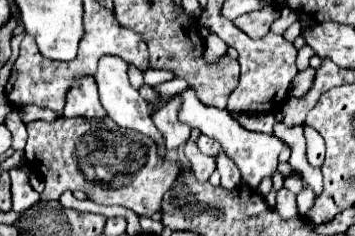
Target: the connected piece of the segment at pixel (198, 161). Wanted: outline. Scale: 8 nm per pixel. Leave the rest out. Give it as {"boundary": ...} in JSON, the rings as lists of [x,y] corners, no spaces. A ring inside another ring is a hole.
{"boundary":[[[192,129],[192,137],[186,141],[186,147],[184,147],[184,153],[186,153],[186,159],[192,163],[192,169],[194,169],[194,175],[198,181],[208,181],[208,177],[212,175],[212,171],[216,169],[216,157],[214,155],[204,155],[198,147],[196,147],[196,141],[202,133],[198,133],[196,129]]]}

